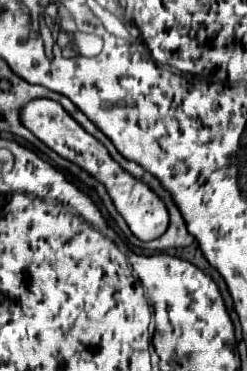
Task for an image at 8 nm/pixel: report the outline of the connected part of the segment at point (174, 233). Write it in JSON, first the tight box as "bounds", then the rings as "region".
{"bounds":[146,197,194,251],"region":[[[164,197],[164,199],[166,199],[166,207],[170,211],[170,227],[160,239],[146,243],[146,247],[164,251],[164,249],[170,249],[170,247],[186,247],[186,245],[190,245],[194,241],[194,237],[188,233],[186,223],[184,223],[178,207],[174,205],[174,201],[170,197]]]}

